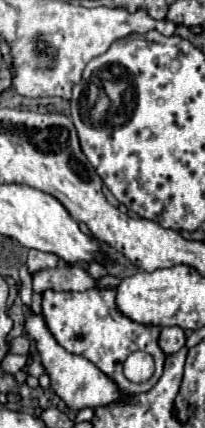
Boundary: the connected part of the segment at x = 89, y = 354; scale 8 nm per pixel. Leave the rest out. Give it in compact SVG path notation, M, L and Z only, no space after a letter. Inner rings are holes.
M95 287L95 289L83 291L83 293L43 291L43 317L45 317L49 331L59 341L61 347L65 347L69 353L87 357L107 377L111 377L123 393L131 393L131 395L145 393L151 387L155 387L155 383L159 381L159 377L163 373L163 363L165 363L165 353L161 351L161 347L157 343L161 327L159 325L141 325L141 323L135 323L133 319L125 317L115 305L115 289ZM137 349L149 353L155 359L155 373L145 383L131 383L123 375L123 363L125 363L127 355L131 355Z

